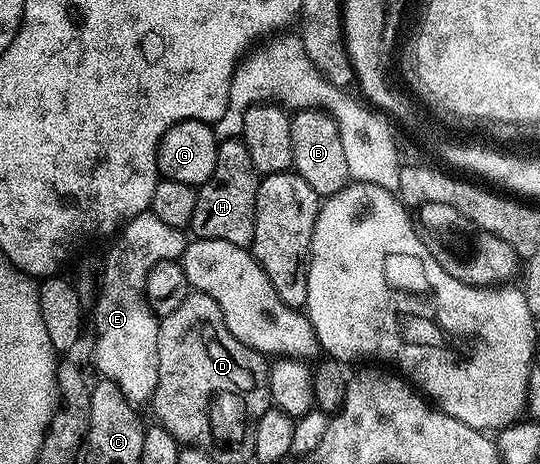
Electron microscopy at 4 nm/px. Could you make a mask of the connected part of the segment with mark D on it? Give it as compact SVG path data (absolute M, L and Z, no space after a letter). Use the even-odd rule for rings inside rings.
M193 291L185 298L183 305L175 309L175 313L167 313L160 320L159 377L151 400L151 408L153 407L154 413L157 414L156 422L167 428L178 441L202 447L208 434L205 403L208 403L209 395L213 395L213 391L241 391L241 395L249 391L249 395L253 395L253 383L257 383L257 387L269 387L269 363L266 356L243 345L243 341L231 337L231 329L227 329L219 313L219 305L215 305L211 297ZM246 369L255 372L257 379L249 379L249 383L245 383Z

